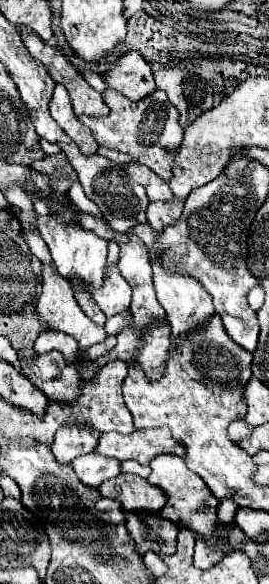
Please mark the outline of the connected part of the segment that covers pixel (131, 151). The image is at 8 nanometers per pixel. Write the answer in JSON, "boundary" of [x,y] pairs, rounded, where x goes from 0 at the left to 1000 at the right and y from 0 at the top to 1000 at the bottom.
{"boundary":[[[394,152],[394,159],[379,166],[387,166],[394,180],[409,183],[409,197],[394,204],[349,204],[349,200],[320,200],[320,197],[297,200],[297,207],[320,217],[335,217],[364,248],[476,262],[506,279],[558,286],[595,307],[625,310],[639,303],[647,265],[662,259],[662,248],[677,245],[684,221],[669,217],[662,190],[617,170],[617,159],[587,152],[587,156],[572,156],[572,163],[550,163],[528,173],[491,173],[491,170],[461,166],[454,159],[439,159],[431,152]]]}

